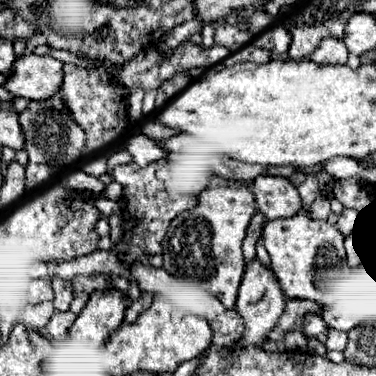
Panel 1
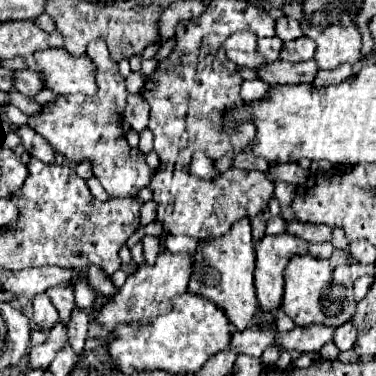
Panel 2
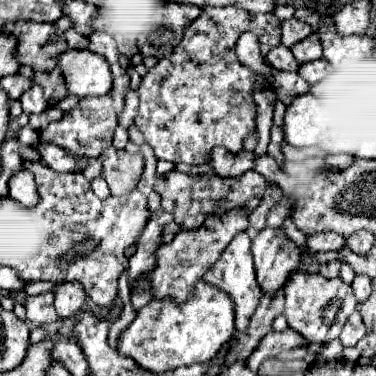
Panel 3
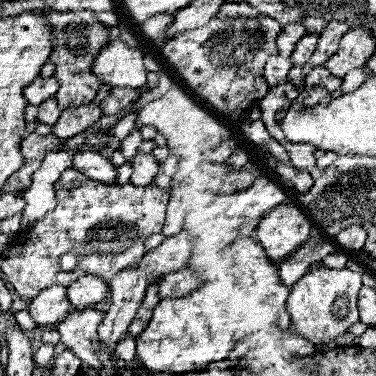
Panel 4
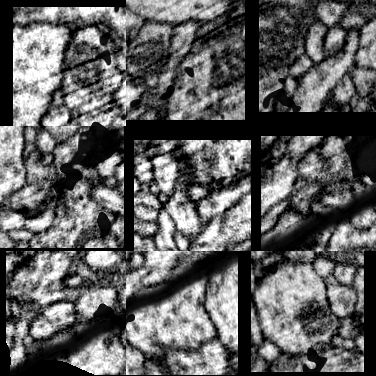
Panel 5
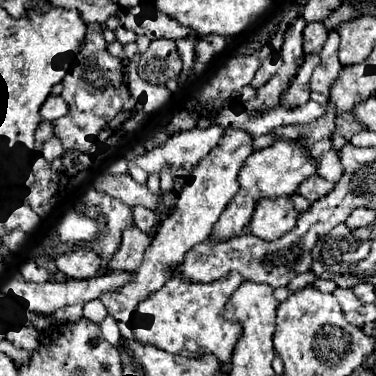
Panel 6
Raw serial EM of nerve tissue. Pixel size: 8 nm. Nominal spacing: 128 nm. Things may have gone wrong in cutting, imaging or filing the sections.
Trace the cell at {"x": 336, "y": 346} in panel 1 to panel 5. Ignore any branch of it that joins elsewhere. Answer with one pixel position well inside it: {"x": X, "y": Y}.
{"x": 343, "y": 300}

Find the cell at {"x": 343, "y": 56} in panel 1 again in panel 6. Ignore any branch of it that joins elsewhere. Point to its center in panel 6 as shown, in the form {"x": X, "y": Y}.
{"x": 326, "y": 75}

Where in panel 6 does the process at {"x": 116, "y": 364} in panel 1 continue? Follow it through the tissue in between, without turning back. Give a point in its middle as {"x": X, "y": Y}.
{"x": 183, "y": 312}

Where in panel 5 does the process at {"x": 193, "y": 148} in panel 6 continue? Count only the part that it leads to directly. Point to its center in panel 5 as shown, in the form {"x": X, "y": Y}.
{"x": 143, "y": 199}

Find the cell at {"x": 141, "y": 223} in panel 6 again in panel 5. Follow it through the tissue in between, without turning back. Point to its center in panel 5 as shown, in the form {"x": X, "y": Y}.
{"x": 165, "y": 242}

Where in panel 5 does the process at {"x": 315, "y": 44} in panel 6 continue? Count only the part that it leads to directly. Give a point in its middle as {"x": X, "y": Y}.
{"x": 335, "y": 43}

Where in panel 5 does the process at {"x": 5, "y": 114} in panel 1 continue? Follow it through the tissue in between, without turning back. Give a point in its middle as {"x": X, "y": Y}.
{"x": 112, "y": 201}

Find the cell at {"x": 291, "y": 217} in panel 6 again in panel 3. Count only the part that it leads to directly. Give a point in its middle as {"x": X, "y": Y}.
{"x": 276, "y": 257}

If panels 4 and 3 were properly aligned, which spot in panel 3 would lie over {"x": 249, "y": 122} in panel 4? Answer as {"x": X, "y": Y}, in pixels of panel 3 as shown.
{"x": 267, "y": 115}

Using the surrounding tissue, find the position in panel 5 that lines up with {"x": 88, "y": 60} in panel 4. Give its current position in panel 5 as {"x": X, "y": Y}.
{"x": 90, "y": 89}

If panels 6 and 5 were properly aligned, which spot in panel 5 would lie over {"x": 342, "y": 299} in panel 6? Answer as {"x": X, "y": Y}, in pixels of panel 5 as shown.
{"x": 327, "y": 283}

